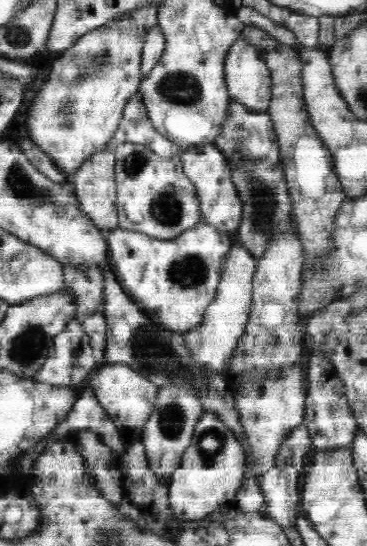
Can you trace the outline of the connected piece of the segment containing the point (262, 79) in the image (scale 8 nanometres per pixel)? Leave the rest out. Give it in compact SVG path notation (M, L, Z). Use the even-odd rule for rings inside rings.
M241 36L231 46L226 56L225 79L230 98L244 104L252 111L267 111L272 99L272 80L267 61L257 52L255 43L245 41Z

